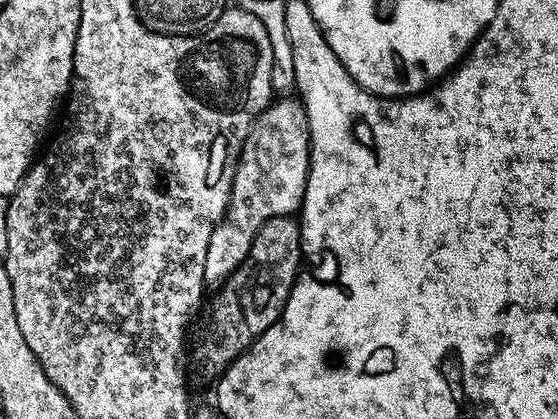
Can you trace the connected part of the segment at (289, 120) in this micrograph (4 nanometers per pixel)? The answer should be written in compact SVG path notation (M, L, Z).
M289 99L274 100L257 116L257 120L253 122L253 129L247 135L245 146L241 149L241 157L237 160L237 170L233 176L229 206L211 235L211 243L207 243L207 263L203 263L206 286L222 286L225 280L244 263L252 249L255 235L259 235L259 227L263 227L267 219L287 217L300 210L309 178L311 130L305 107L300 100L285 100Z

